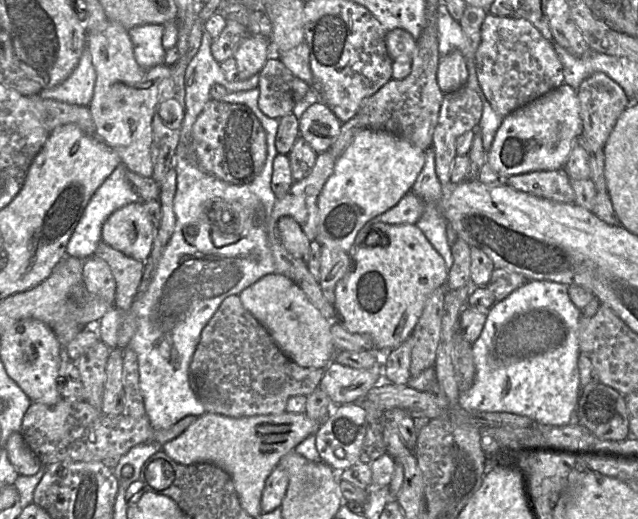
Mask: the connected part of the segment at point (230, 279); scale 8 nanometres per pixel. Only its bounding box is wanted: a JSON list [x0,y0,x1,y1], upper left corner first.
[96,27,279,429]

